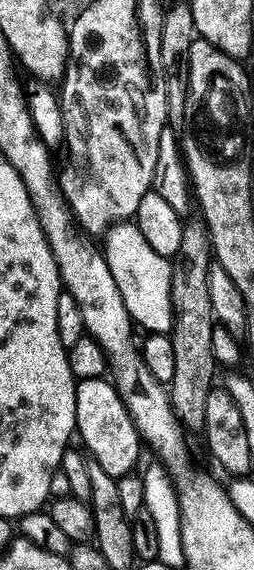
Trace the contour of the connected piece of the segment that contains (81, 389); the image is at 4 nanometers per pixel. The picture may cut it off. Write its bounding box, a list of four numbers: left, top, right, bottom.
[75,378,141,481]

